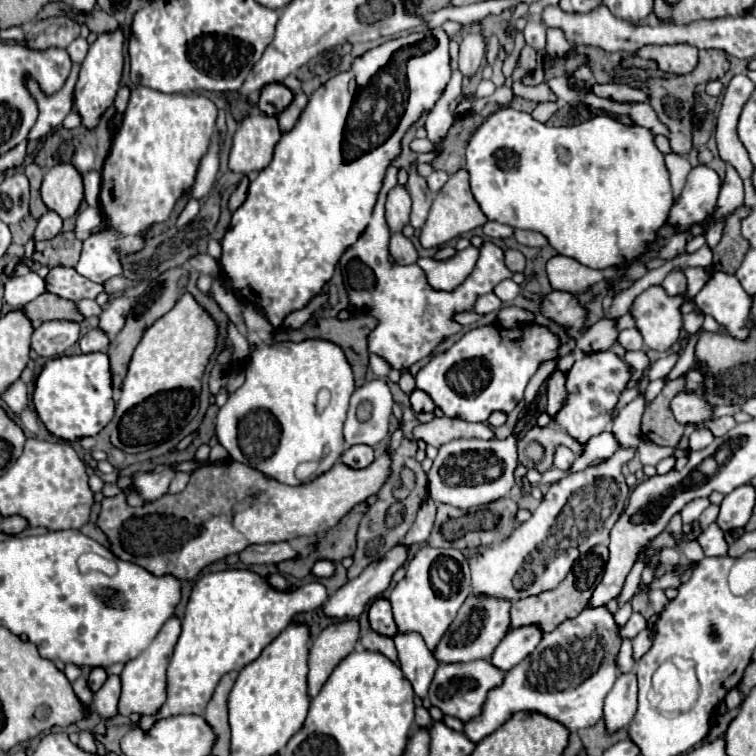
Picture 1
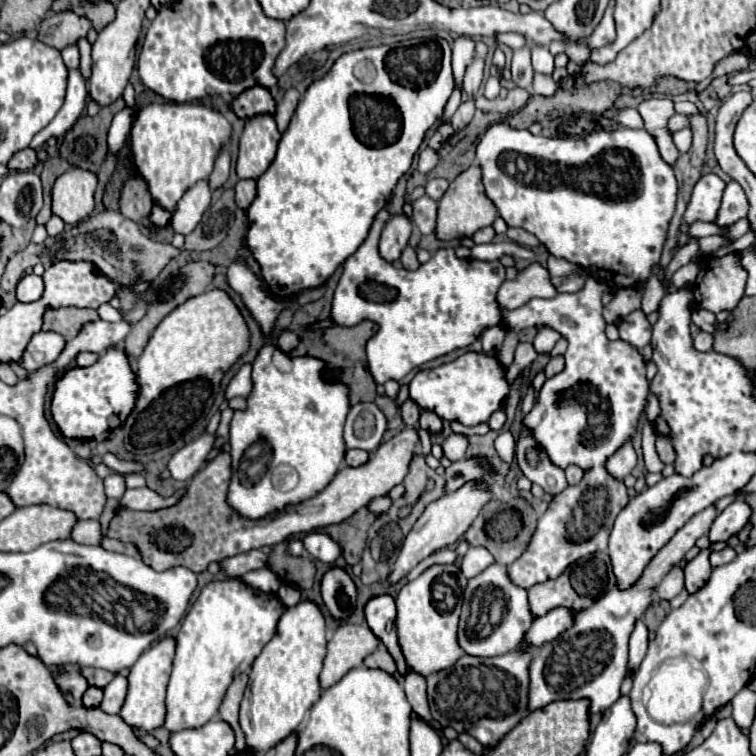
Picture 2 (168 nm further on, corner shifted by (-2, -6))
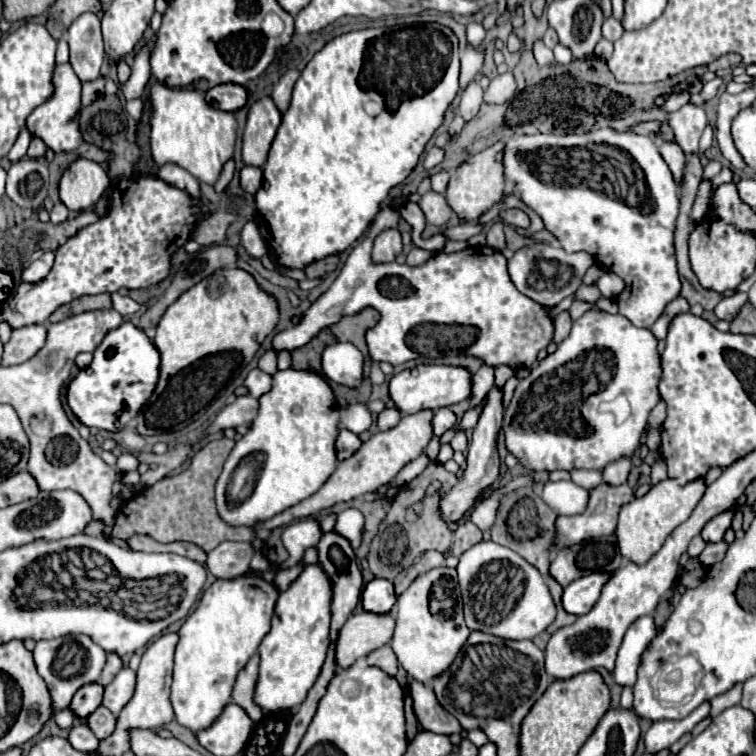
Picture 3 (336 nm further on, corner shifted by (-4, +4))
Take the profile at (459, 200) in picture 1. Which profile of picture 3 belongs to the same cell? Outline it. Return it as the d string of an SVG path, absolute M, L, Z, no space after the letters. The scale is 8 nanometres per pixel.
M495 142L487 150L471 156L467 162L463 162L455 174L449 180L447 186L447 204L451 210L465 222L475 222L479 216L483 216L497 200L501 200L505 192L505 178L503 178L503 168L501 168L501 152L503 152L503 142Z

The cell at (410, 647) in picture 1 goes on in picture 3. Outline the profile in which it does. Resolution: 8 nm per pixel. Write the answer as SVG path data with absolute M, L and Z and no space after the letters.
M413 680L411 696L413 696L413 710L421 728L445 736L463 730L461 724L457 724L457 720L449 716L449 712L445 712L441 704L437 704L437 698L433 694L433 688L429 688L429 684Z

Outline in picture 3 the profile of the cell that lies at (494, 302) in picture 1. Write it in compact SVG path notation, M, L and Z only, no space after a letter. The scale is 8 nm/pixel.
M533 244L533 246L525 246L525 248L517 250L515 256L509 260L509 276L521 294L529 296L531 300L535 300L543 306L555 306L579 288L583 274L593 264L595 264L595 260L587 252L567 254L565 250L553 248L549 244Z

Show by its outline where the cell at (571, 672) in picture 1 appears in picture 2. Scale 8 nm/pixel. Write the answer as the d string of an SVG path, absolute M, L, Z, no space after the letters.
M709 506L695 514L647 564L647 570L643 570L639 582L631 584L627 590L619 590L615 586L605 591L587 610L579 610L575 624L569 630L565 630L559 638L545 642L535 652L535 658L531 662L529 710L543 708L555 700L589 698L591 712L603 712L621 696L619 688L627 674L627 638L635 628L635 622L643 618L663 576L683 560L697 538L709 532L715 516L715 506Z

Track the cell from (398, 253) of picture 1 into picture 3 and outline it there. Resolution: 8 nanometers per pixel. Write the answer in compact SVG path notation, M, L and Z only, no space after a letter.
M413 248L413 250L407 254L407 264L409 264L409 266L419 266L419 264L423 264L425 260L429 260L429 256L433 256L433 252L427 252L427 250L421 250L421 248Z

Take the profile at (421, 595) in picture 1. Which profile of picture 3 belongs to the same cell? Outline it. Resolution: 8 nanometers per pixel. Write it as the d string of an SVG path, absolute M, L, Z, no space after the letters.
M439 566L417 576L415 582L397 598L395 622L397 626L391 648L395 650L399 664L411 678L429 684L435 676L449 668L469 638L469 628L463 620L457 570Z

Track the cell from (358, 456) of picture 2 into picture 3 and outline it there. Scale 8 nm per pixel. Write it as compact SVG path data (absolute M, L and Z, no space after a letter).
M341 430L337 440L335 440L335 448L337 448L337 458L345 460L349 456L353 456L359 448L361 448L361 438L349 430Z

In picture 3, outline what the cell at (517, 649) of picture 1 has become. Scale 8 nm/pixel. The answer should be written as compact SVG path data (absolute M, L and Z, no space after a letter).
M593 572L593 576L583 576L581 580L575 580L573 584L569 584L561 596L565 612L575 614L575 616L589 612L593 604L597 602L597 596L607 578L609 574L605 572Z

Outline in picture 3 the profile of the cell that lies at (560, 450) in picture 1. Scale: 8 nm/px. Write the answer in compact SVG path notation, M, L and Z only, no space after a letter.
M577 468L577 470L571 470L571 480L579 486L583 486L585 490L589 488L595 488L597 484L601 484L601 474L597 470L583 470L583 468Z

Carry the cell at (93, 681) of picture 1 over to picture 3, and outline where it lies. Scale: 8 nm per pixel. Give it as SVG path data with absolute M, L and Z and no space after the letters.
M97 682L85 684L77 690L69 708L75 712L75 716L87 718L91 712L95 712L101 706L101 698L103 698L103 686L101 684L97 684Z

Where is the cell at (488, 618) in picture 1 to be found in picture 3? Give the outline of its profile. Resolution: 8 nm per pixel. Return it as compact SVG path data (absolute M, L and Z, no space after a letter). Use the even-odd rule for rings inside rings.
M493 542L475 544L461 554L457 574L465 608L465 624L469 630L479 630L505 640L525 640L537 636L555 620L557 608L539 570L505 546ZM505 580L511 582L511 586L503 586ZM515 584L521 584L523 588Z

